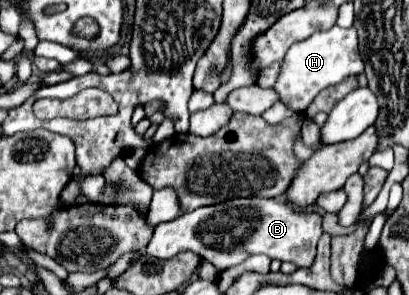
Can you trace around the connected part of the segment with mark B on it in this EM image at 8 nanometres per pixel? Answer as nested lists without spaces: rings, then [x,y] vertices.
[[[229,199],[159,223],[147,245],[147,255],[171,259],[179,253],[193,251],[221,271],[257,253],[279,261],[291,261],[297,267],[311,267],[319,235],[323,233],[321,219],[323,217],[315,211],[295,211],[291,203],[283,199]]]

